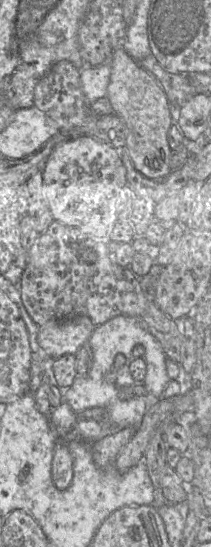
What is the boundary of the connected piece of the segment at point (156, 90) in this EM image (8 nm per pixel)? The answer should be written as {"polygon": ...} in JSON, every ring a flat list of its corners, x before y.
{"polygon":[[117,48,113,52,109,63,111,74,106,97,114,114,126,125,126,150,132,164,149,179,164,178,172,171,169,166,171,149,168,144,168,131,173,124,171,104,157,79,123,48]]}

